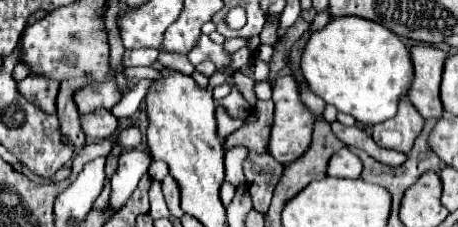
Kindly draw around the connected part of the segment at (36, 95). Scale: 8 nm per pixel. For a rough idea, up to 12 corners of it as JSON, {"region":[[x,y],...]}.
{"region":[[29,75],[17,89],[33,105],[55,113],[59,81]]}

